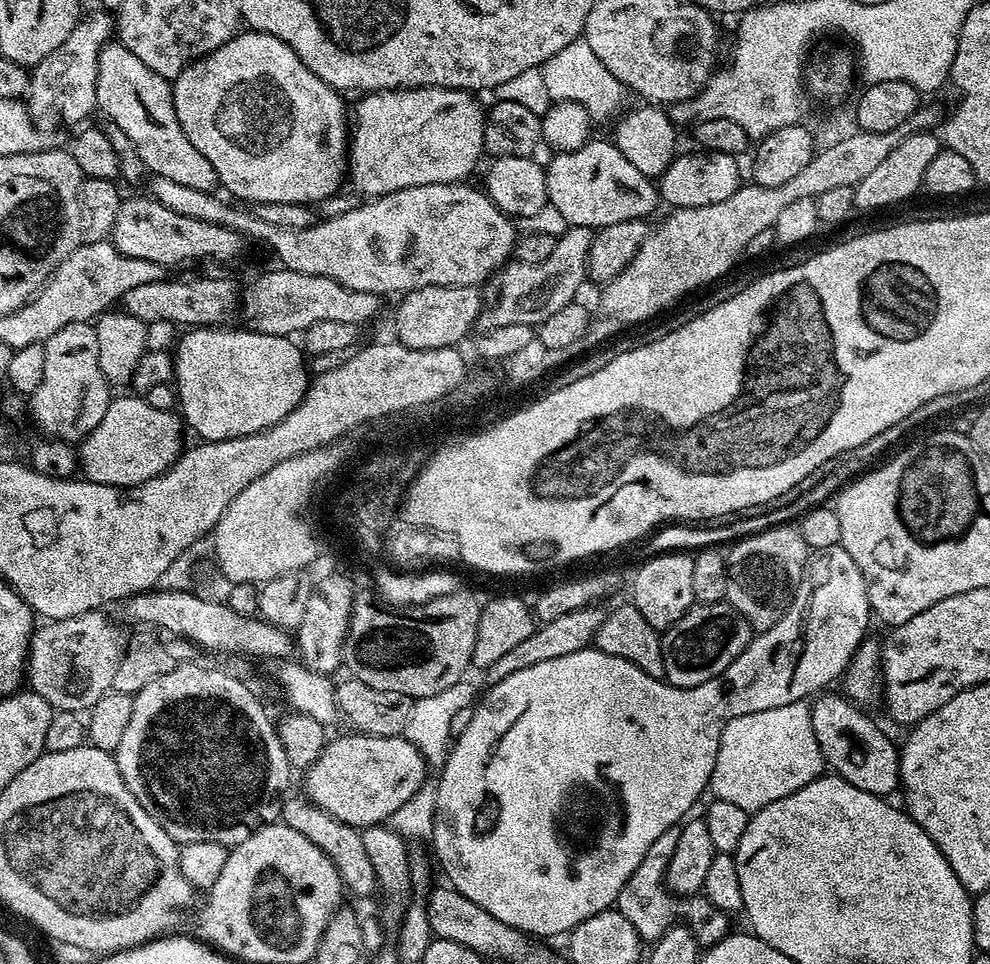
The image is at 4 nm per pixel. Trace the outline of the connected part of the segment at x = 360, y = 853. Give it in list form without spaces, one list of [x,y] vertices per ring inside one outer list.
[[[300,794],[289,795],[280,805],[280,820],[290,826],[290,830],[298,830],[298,834],[310,838],[310,842],[314,842],[314,846],[318,846],[318,850],[322,850],[330,858],[330,862],[334,862],[345,889],[351,895],[353,892],[356,896],[368,896],[372,891],[377,891],[376,875],[374,868],[370,866],[370,858],[366,858],[366,850],[360,837],[361,829],[352,828],[346,822],[338,822],[330,814],[326,814],[326,810]]]

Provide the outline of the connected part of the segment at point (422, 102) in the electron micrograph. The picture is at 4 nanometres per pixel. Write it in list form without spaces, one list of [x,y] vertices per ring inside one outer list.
[[[391,88],[361,95],[356,104],[356,129],[350,132],[350,184],[364,198],[427,184],[454,184],[469,179],[484,150],[485,109],[471,92],[460,88]]]

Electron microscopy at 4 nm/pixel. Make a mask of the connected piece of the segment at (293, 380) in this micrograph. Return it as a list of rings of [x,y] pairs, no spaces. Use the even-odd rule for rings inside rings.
[[[196,326],[179,337],[178,343],[174,348],[174,387],[176,389],[176,398],[178,401],[178,412],[182,417],[183,423],[189,429],[200,435],[201,441],[210,440],[229,440],[230,438],[242,438],[246,434],[254,434],[266,430],[270,426],[274,426],[278,422],[282,422],[286,418],[286,414],[290,414],[290,410],[294,410],[294,406],[298,406],[302,402],[302,398],[306,394],[310,383],[310,368],[306,363],[305,353],[302,351],[301,345],[295,339],[286,336],[271,336],[270,334],[262,334],[261,332],[249,332],[247,330],[239,330],[240,332],[227,332],[224,326]]]

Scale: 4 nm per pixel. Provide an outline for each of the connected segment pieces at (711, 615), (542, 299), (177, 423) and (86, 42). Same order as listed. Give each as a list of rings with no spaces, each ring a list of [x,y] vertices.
[[[727,602],[718,604],[693,603],[692,609],[674,626],[663,629],[662,632],[662,658],[664,659],[664,676],[669,684],[679,688],[693,688],[702,686],[702,682],[710,682],[746,646],[751,642],[754,633],[746,618],[738,614],[732,605]]]
[[[568,226],[558,237],[557,245],[550,258],[536,265],[515,258],[493,272],[482,285],[480,306],[481,329],[494,326],[514,326],[518,322],[539,326],[550,314],[558,314],[562,306],[573,303],[588,276],[588,255],[594,235],[591,228]]]
[[[117,395],[113,398],[108,403],[108,409],[102,418],[102,422],[98,422],[98,426],[94,426],[90,435],[79,441],[78,468],[83,479],[92,480],[96,484],[129,488],[135,484],[146,482],[155,476],[161,476],[167,468],[180,459],[182,449],[185,447],[185,429],[182,427],[181,417],[175,411],[154,410],[154,406],[150,406],[139,395],[129,395]]]
[[[97,10],[81,15],[79,22],[70,30],[66,42],[54,50],[42,62],[31,69],[28,77],[26,103],[33,117],[57,116],[68,124],[79,125],[96,107],[96,79],[98,78],[98,54],[114,36],[114,20],[107,11]]]

